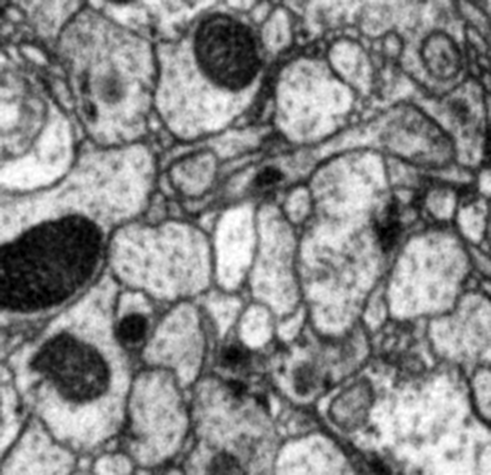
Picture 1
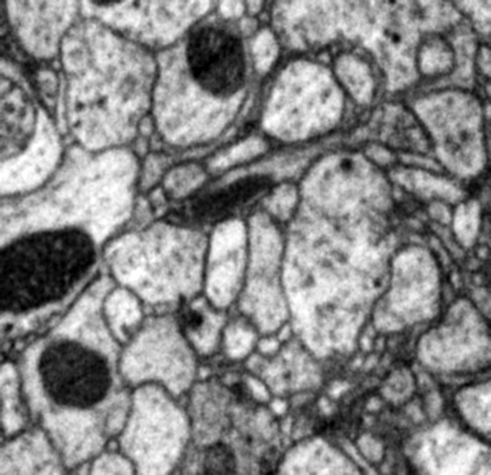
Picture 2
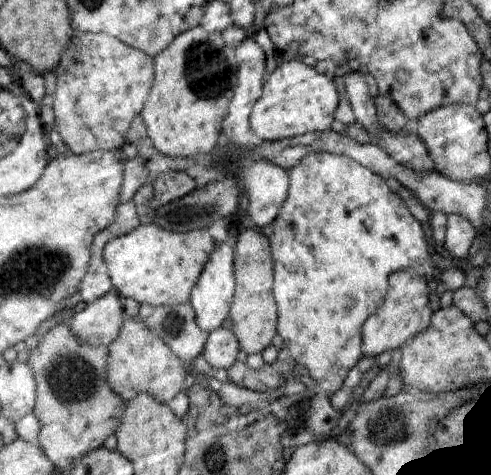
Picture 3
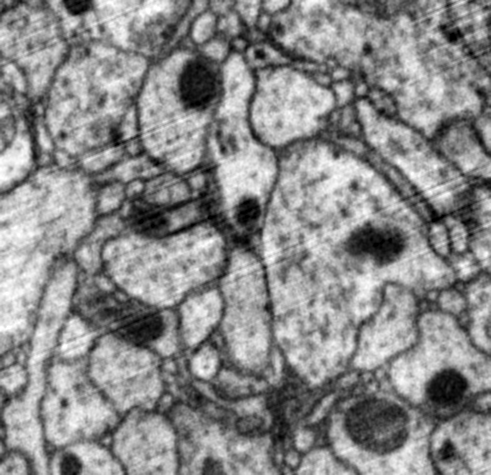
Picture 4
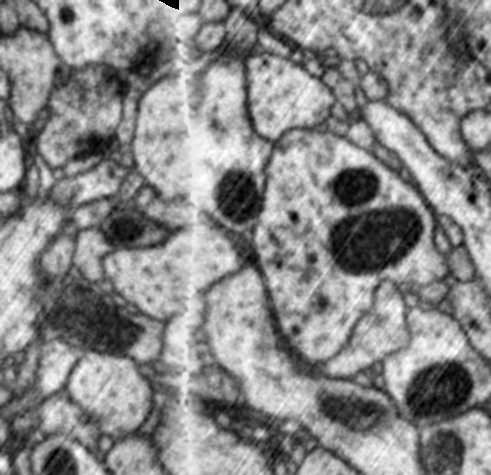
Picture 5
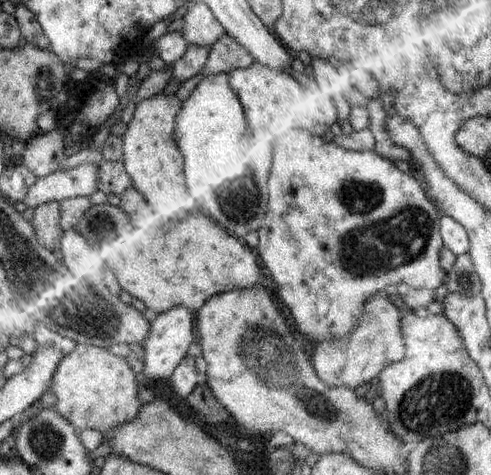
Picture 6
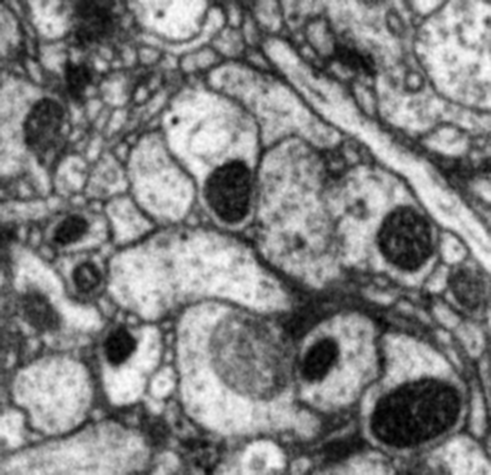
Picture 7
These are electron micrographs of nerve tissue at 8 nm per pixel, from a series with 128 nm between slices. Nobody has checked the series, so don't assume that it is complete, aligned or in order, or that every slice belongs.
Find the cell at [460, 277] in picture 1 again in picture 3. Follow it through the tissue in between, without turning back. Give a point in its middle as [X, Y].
[406, 314]

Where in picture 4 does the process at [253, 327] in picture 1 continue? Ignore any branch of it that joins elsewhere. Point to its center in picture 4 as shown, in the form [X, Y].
[205, 363]

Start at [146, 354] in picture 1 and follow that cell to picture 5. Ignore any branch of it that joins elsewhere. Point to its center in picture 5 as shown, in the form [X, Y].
[107, 386]

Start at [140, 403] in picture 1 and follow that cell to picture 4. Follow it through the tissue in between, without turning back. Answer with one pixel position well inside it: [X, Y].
[147, 444]

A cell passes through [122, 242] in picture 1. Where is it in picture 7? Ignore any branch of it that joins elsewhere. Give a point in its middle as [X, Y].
[174, 267]

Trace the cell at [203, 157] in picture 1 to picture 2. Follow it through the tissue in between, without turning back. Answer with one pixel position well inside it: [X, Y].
[184, 181]

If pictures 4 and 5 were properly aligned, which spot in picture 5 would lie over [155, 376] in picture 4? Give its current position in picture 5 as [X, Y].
[156, 383]

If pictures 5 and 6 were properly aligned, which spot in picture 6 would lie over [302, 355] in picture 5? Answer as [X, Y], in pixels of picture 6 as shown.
[308, 359]

